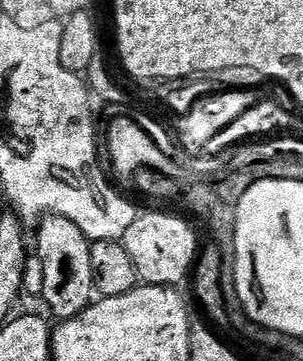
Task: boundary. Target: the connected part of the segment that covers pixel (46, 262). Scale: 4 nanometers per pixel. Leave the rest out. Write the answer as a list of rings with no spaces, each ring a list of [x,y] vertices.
[[[52,215],[40,222],[41,234],[37,237],[35,259],[43,271],[43,287],[40,296],[45,297],[58,322],[77,317],[95,301],[93,268],[91,267],[91,242],[87,234],[79,231],[71,219]]]

